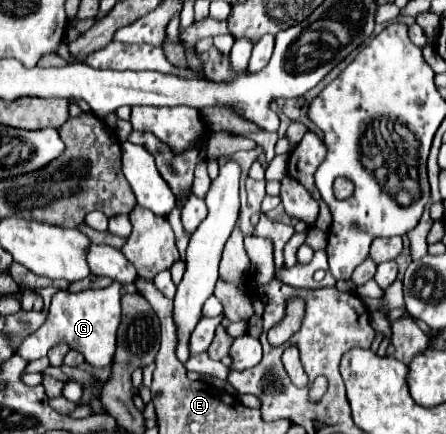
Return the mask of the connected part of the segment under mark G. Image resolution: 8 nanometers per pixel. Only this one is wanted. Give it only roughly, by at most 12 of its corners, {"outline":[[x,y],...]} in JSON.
{"outline":[[120,283],[54,293],[46,323],[20,343],[26,361],[68,343],[110,365]]}

